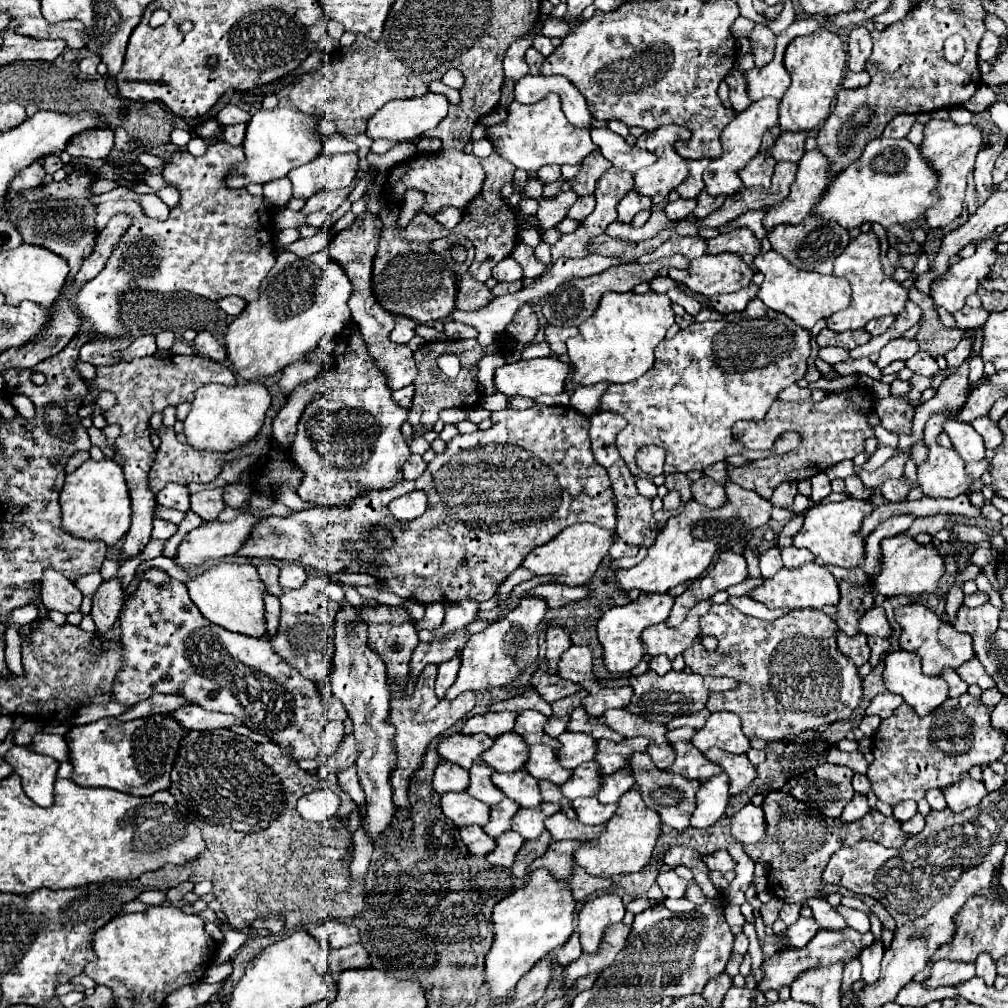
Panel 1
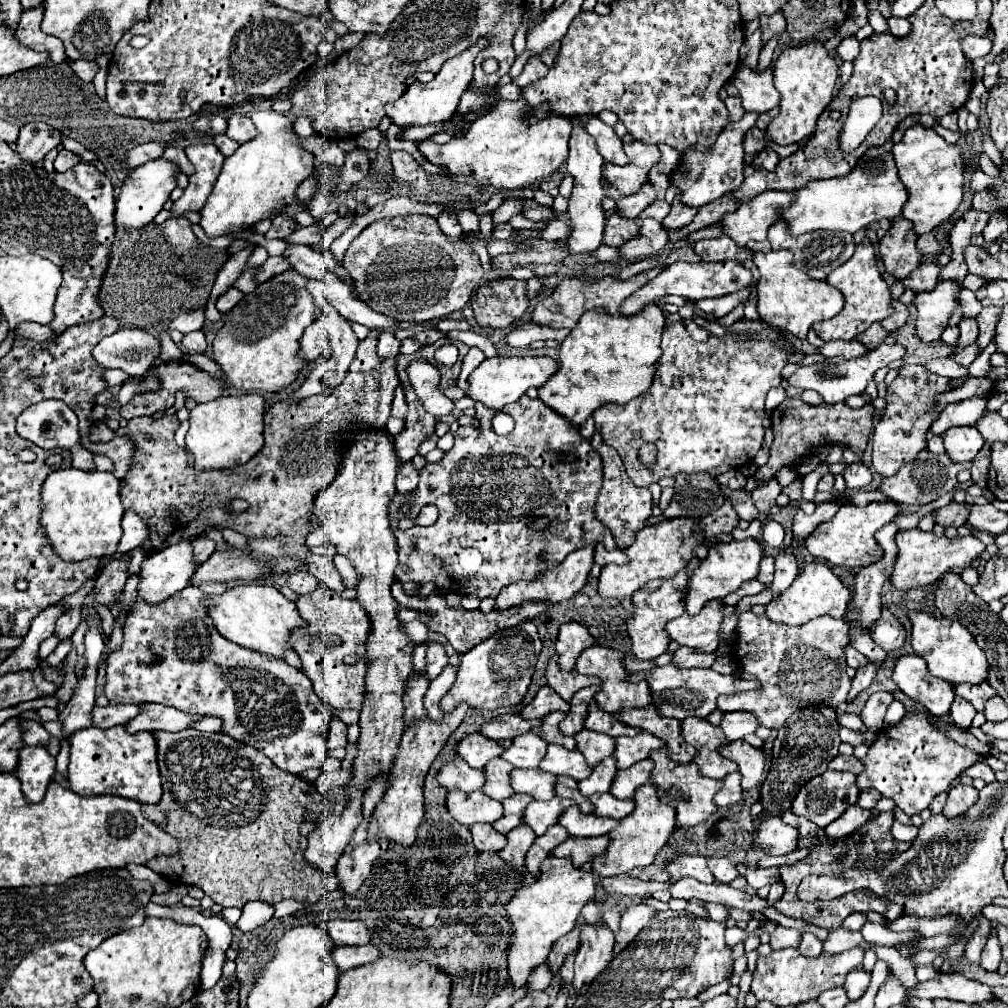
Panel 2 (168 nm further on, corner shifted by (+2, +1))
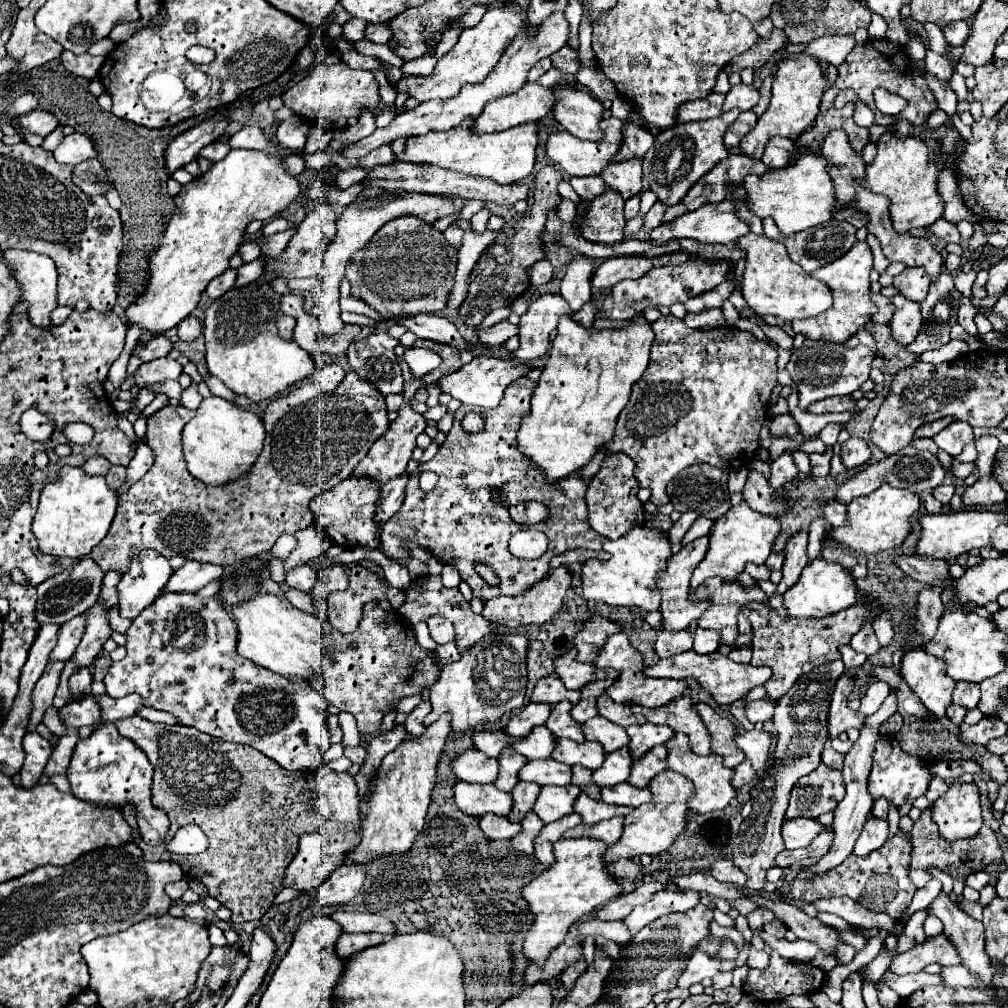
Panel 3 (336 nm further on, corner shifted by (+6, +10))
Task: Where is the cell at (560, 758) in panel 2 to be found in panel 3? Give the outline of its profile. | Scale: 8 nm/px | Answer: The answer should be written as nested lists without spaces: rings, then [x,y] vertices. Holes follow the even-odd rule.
[[[559,738],[557,748],[553,752],[553,758],[559,762],[565,762],[565,764],[571,764],[571,766],[581,764],[585,768],[597,770],[597,766],[601,766],[601,762],[605,762],[605,754],[607,752],[599,742],[577,744],[573,740]]]

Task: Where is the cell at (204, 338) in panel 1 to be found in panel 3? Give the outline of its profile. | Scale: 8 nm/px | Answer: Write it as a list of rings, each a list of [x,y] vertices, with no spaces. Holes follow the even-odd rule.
[[[187,316],[187,318],[177,326],[177,336],[179,336],[179,340],[191,342],[191,340],[195,340],[195,338],[201,334],[201,330],[203,330],[203,326],[201,326],[199,318]]]

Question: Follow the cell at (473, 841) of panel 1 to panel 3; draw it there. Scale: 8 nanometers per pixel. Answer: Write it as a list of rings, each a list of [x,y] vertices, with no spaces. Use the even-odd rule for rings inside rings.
[[[485,814],[479,820],[481,820],[481,830],[491,840],[507,840],[507,838],[513,838],[521,832],[521,824],[509,822],[509,818],[505,818],[505,816]]]

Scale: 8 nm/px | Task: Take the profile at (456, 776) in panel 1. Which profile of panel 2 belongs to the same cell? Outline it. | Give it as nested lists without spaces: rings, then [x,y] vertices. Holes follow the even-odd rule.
[[[455,757],[451,763],[441,767],[441,771],[437,773],[437,781],[449,791],[457,789],[469,793],[483,787],[485,773],[481,769],[469,767],[461,757]]]

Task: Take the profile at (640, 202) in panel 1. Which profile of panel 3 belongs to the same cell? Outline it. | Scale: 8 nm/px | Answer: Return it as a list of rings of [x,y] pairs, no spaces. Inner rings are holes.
[[[631,158],[631,160],[623,160],[623,162],[613,162],[613,164],[609,164],[609,170],[605,170],[605,174],[601,174],[601,178],[613,190],[617,190],[625,200],[631,196],[637,196],[643,190],[641,160]]]

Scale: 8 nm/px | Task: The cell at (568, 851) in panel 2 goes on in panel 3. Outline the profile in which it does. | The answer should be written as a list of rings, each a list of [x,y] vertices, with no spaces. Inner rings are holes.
[[[617,816],[617,818],[611,818],[611,820],[605,820],[605,822],[599,822],[595,826],[589,826],[589,824],[579,824],[571,830],[567,830],[563,834],[563,838],[581,838],[581,836],[589,836],[589,838],[597,838],[597,840],[603,840],[605,844],[615,844],[619,838],[621,838],[621,832],[623,832],[623,818]]]

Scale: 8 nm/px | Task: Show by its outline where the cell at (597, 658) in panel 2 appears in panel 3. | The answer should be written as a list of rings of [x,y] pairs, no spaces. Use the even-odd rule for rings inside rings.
[[[619,632],[619,634],[613,634],[609,638],[609,642],[601,648],[601,652],[597,654],[595,662],[593,662],[597,668],[615,668],[621,672],[621,676],[615,680],[615,684],[607,690],[607,694],[615,700],[615,702],[631,702],[631,704],[641,704],[641,706],[647,706],[647,708],[659,708],[659,706],[665,706],[681,696],[685,696],[685,692],[689,690],[689,684],[687,682],[677,682],[677,680],[665,680],[665,678],[651,678],[651,676],[645,676],[645,664],[643,664],[643,658],[641,654],[631,646],[629,638],[625,632]]]

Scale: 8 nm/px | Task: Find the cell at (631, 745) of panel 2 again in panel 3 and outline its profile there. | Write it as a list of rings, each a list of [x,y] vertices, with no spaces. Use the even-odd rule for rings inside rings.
[[[641,724],[641,726],[629,726],[627,734],[631,738],[631,754],[633,758],[643,758],[653,746],[657,744],[665,744],[667,740],[671,740],[675,736],[675,732],[669,726],[659,726],[659,724]]]

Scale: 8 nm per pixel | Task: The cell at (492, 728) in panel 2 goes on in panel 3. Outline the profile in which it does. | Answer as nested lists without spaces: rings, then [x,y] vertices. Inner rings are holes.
[[[527,704],[525,708],[521,708],[519,712],[515,712],[515,716],[511,718],[509,726],[505,728],[507,734],[515,736],[515,738],[523,738],[527,736],[535,726],[541,726],[547,722],[551,714],[551,706],[545,704]]]

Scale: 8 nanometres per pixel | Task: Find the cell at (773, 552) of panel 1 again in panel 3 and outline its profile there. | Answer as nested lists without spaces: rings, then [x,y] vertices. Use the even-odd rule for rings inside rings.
[[[747,564],[745,566],[745,572],[751,576],[751,578],[755,578],[755,580],[769,580],[769,574],[771,574],[771,570],[763,564],[763,566],[757,566],[757,564]]]

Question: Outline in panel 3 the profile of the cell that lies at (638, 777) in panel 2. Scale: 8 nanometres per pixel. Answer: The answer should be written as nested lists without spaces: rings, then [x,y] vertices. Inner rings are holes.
[[[655,746],[641,760],[635,760],[633,772],[629,776],[629,784],[637,788],[647,788],[649,782],[667,768],[667,746]]]

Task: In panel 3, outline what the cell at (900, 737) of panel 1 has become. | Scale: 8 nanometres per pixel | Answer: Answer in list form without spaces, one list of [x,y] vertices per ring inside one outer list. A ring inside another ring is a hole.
[[[879,744],[879,748],[875,748],[875,754],[873,754],[873,768],[871,768],[871,776],[869,776],[869,794],[873,800],[885,798],[889,804],[899,808],[903,804],[911,804],[913,800],[923,796],[927,792],[931,778],[933,776],[927,770],[927,760],[905,754],[899,748],[899,744]]]

